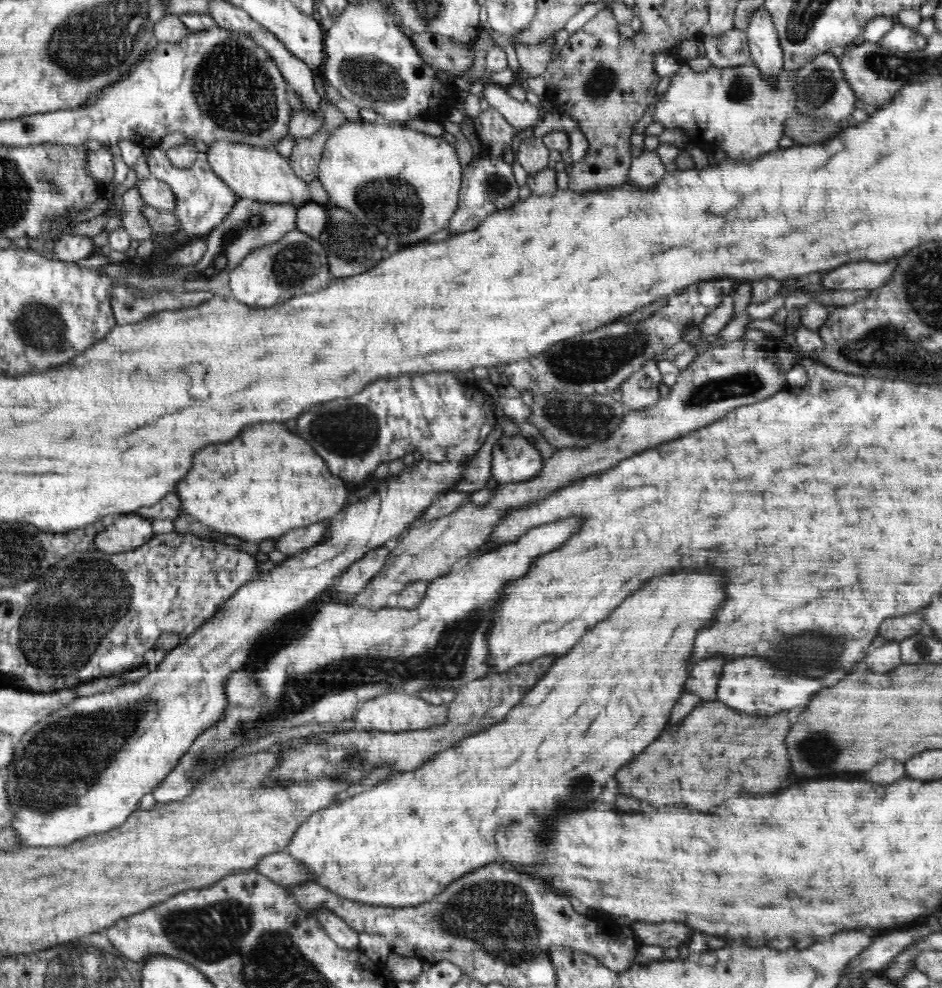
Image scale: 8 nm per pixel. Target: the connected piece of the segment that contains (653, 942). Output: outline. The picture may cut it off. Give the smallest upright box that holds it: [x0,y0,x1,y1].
[631,921,692,953]

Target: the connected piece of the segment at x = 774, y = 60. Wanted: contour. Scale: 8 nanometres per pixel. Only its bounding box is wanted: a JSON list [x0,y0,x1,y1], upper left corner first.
[745,7,784,85]

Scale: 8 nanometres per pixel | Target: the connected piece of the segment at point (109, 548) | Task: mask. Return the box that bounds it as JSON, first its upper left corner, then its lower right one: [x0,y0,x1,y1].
[95,514,154,553]

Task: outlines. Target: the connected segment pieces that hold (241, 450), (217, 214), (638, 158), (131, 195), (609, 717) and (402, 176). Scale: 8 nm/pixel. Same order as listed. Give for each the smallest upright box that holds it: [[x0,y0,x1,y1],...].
[[174,424,349,543],[146,147,238,234],[627,151,665,190],[122,186,154,242],[287,572,724,907],[318,121,464,247]]

